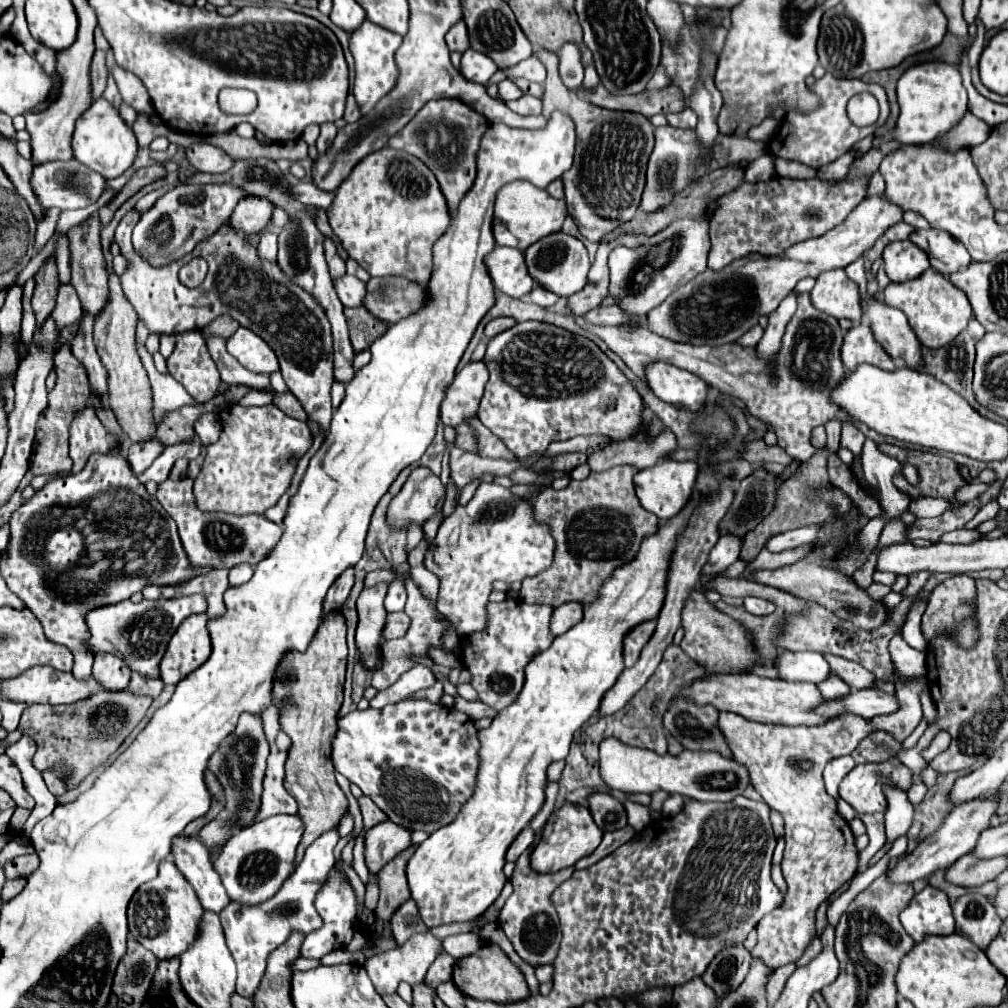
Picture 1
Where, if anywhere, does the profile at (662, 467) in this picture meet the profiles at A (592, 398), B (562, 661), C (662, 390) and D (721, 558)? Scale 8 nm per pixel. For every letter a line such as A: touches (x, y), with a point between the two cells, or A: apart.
A: apart
B: touches (689, 500)
C: apart
D: apart

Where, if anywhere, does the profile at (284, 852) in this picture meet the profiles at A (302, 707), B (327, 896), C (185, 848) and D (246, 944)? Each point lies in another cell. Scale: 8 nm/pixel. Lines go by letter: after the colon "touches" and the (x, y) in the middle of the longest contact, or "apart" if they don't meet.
A: touches (301, 837)
B: apart
C: touches (221, 879)
D: touches (268, 897)

